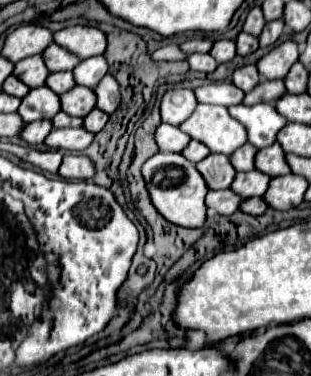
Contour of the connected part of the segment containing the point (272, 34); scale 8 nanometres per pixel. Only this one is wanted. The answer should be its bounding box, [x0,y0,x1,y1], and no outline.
[259,20,285,48]

